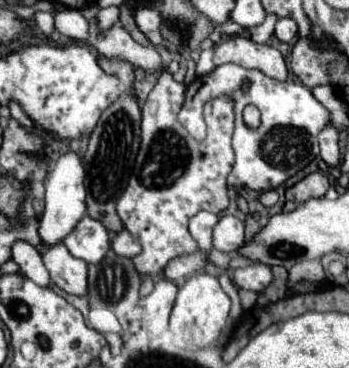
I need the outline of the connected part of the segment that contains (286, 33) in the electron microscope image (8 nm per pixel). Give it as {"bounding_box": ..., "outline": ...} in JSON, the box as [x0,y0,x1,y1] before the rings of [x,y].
{"bounding_box":[274,17,298,43],"outline":[[[290,17],[278,19],[278,23],[276,23],[276,31],[274,31],[274,35],[276,35],[278,41],[282,41],[282,43],[290,43],[290,41],[296,37],[296,33],[298,33],[298,25],[296,25]]]}

